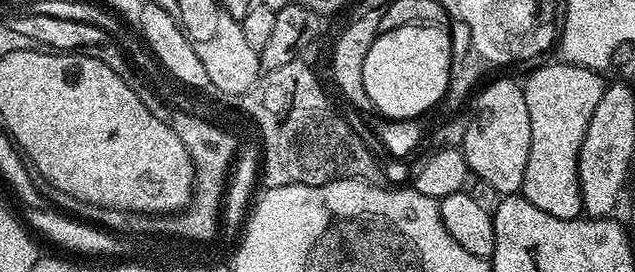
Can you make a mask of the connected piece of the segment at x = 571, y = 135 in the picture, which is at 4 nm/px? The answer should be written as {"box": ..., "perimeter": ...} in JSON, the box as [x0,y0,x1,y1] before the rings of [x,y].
{"box":[520,62,606,220],"perimeter":[[[561,62],[562,64],[544,64],[541,68],[536,68],[528,76],[528,81],[523,81],[524,97],[526,98],[526,110],[530,110],[530,158],[526,158],[526,174],[522,178],[522,186],[520,192],[530,202],[534,202],[534,206],[538,206],[538,210],[546,210],[546,214],[554,214],[554,218],[566,218],[567,220],[575,220],[584,211],[582,206],[582,190],[580,189],[580,178],[578,176],[578,156],[582,150],[582,140],[586,138],[586,128],[590,126],[590,116],[594,114],[594,108],[598,106],[598,100],[602,98],[606,87],[606,80],[603,80],[599,71],[592,71],[581,65],[571,64],[569,62]]]}

